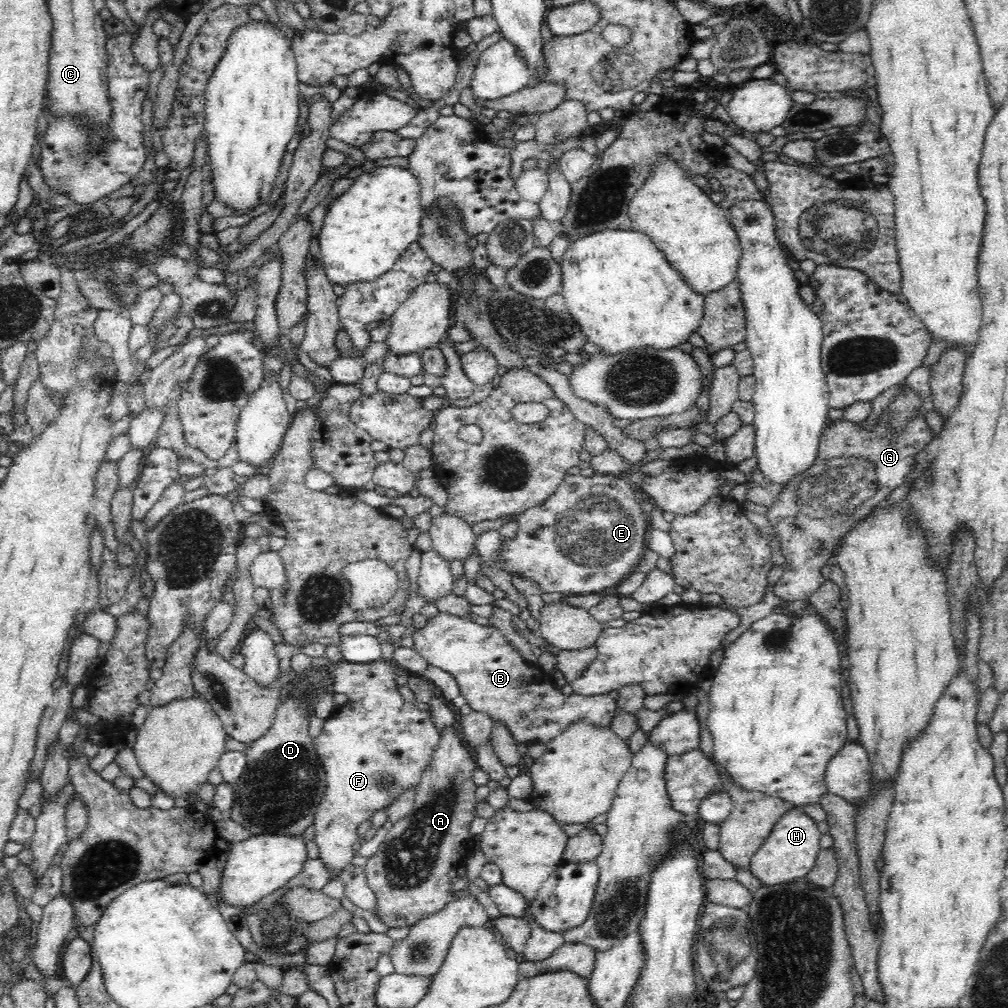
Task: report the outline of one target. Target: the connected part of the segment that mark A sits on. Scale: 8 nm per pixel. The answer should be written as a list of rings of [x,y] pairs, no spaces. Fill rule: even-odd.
[[[458,722],[449,723],[447,727],[440,728],[440,731],[439,745],[434,749],[428,768],[424,770],[417,784],[412,809],[404,818],[394,822],[376,854],[368,858],[364,866],[368,886],[376,895],[376,908],[372,910],[372,913],[388,928],[414,925],[415,922],[438,912],[454,900],[456,896],[450,890],[450,885],[454,880],[448,877],[448,872],[463,865],[473,850],[470,822],[476,818],[475,807],[479,804],[474,793],[477,784],[472,780],[478,768],[474,750],[464,742]]]

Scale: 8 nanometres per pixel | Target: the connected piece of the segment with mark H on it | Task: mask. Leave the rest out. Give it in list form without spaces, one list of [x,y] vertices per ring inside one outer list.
[[[796,806],[775,824],[766,842],[752,855],[749,870],[764,886],[784,885],[799,881],[816,864],[820,854],[820,831],[817,822]]]

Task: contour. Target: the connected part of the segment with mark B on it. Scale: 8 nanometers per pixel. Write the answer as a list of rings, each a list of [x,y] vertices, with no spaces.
[[[439,612],[434,618],[427,618],[426,626],[418,628],[414,632],[414,646],[429,665],[436,666],[456,677],[459,691],[466,698],[466,702],[473,711],[486,712],[492,717],[492,722],[502,722],[510,730],[515,744],[524,744],[527,747],[533,744],[548,744],[556,735],[577,719],[587,719],[597,727],[610,724],[614,711],[617,709],[617,700],[607,694],[594,696],[582,696],[572,693],[564,695],[556,689],[552,681],[551,673],[539,666],[531,666],[520,656],[520,652],[512,648],[512,645],[504,639],[504,635],[496,628],[480,626],[476,622],[464,620],[452,614]]]

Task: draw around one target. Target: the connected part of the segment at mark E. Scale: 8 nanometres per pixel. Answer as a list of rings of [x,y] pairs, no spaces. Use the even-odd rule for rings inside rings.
[[[566,474],[560,486],[548,499],[529,507],[520,517],[518,534],[513,540],[503,540],[499,561],[504,571],[522,574],[536,581],[542,592],[563,595],[608,593],[630,576],[637,563],[644,557],[644,534],[648,534],[648,514],[640,510],[634,490],[627,477],[617,475],[583,476]]]

